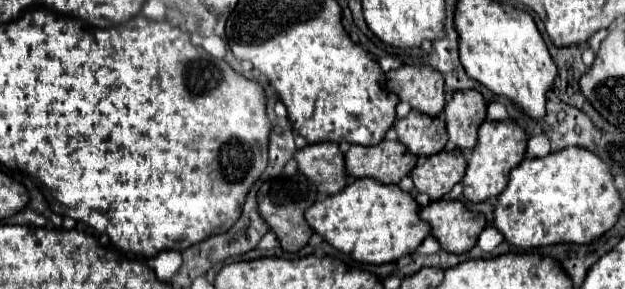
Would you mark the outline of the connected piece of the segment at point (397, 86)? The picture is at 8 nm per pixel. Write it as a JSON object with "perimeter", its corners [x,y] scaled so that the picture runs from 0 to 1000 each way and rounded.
{"perimeter":[[[645,225],[619,253],[619,301],[638,329],[642,349],[661,363],[661,377],[683,398],[702,398],[712,370],[712,280],[709,260],[686,232]]]}

